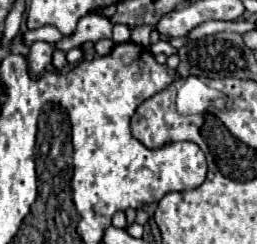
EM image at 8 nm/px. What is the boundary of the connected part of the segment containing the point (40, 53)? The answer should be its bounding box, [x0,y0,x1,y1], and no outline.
[27,42,53,78]

